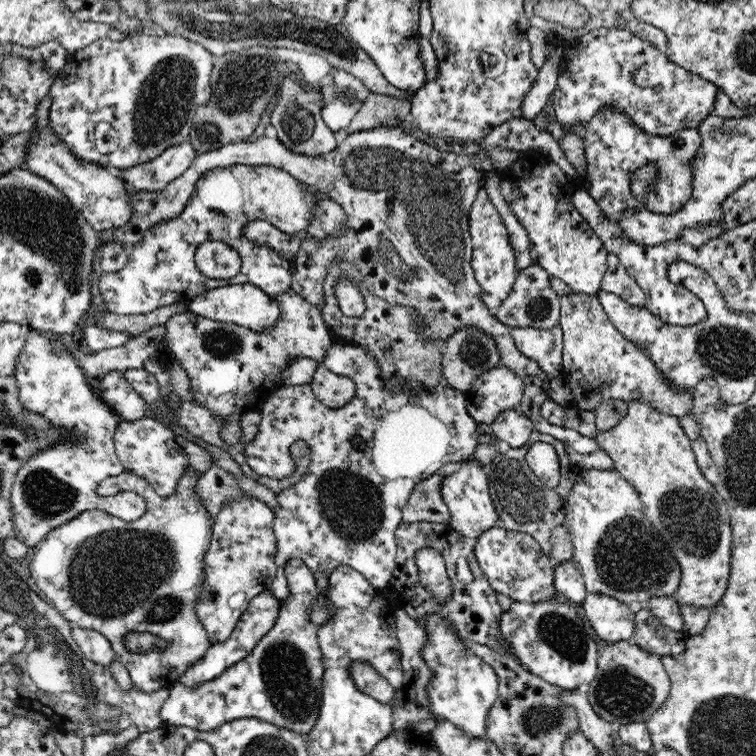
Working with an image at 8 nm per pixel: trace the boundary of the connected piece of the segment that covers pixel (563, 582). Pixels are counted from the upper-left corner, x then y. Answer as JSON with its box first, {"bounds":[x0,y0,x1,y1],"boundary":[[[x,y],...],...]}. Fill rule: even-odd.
{"bounds":[553,560,588,604],"boundary":[[[572,560],[554,564],[553,573],[555,590],[562,592],[572,602],[582,604],[588,592],[582,573]]]}

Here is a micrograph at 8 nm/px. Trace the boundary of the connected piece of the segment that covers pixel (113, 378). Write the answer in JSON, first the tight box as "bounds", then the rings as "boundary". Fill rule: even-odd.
{"bounds":[99,371,146,421],"boundary":[[[111,371],[105,375],[100,382],[99,397],[102,397],[108,406],[116,409],[124,421],[140,420],[146,412],[146,401],[119,371]]]}

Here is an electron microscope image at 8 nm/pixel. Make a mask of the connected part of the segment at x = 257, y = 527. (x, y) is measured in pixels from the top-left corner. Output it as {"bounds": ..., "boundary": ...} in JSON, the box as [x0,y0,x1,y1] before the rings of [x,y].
{"bounds":[195,496,277,644],"boundary":[[[253,496],[234,498],[213,517],[212,540],[203,558],[204,584],[195,611],[211,644],[224,642],[234,630],[249,601],[268,588],[277,566],[273,534],[275,512]]]}

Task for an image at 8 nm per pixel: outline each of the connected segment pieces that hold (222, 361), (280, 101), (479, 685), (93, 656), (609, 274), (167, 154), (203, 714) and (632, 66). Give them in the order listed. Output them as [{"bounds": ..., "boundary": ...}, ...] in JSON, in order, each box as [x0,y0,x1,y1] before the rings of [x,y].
[{"bounds":[162,288,334,445],"boundary":[[[291,288],[281,295],[276,295],[275,301],[280,308],[280,320],[276,322],[276,326],[264,332],[254,332],[230,322],[215,321],[202,315],[196,315],[195,312],[189,310],[174,314],[165,322],[162,342],[165,342],[167,348],[173,350],[175,358],[190,378],[190,389],[192,389],[195,404],[202,405],[210,413],[222,419],[220,437],[228,445],[235,445],[240,440],[241,414],[260,412],[264,401],[282,387],[282,384],[279,384],[280,372],[286,370],[292,360],[306,357],[321,362],[328,348],[334,344],[319,308],[309,304],[294,289]]]},{"bounds":[271,71,337,156],"boundary":[[[297,71],[292,76],[284,76],[280,82],[275,98],[275,107],[271,112],[271,125],[276,129],[277,139],[292,152],[306,156],[322,156],[337,147],[336,134],[330,131],[322,119],[325,104],[322,95],[316,89],[308,89],[302,85],[302,75]]]},{"bounds":[418,613,499,741],"boundary":[[[432,613],[418,621],[425,628],[427,638],[419,655],[433,672],[425,692],[432,718],[444,719],[472,739],[486,741],[487,719],[499,693],[496,671],[472,653],[442,613]]]},{"bounds":[71,627,115,666],"boundary":[[[77,627],[71,628],[71,633],[84,658],[107,666],[115,659],[110,641],[98,631]]]},{"bounds":[601,253,645,307],"boundary":[[[608,253],[608,270],[601,280],[601,291],[620,296],[634,307],[645,307],[645,293],[627,274],[616,254]]]},{"bounds":[115,142,197,192],"boundary":[[[183,142],[167,148],[148,162],[115,172],[132,189],[156,192],[182,176],[197,155],[192,143]]]},{"bounds":[160,558,324,733],"boundary":[[[299,558],[288,560],[284,568],[289,593],[280,603],[273,627],[248,656],[214,680],[207,680],[196,688],[186,687],[180,681],[172,685],[160,710],[163,724],[208,732],[240,718],[256,718],[296,733],[308,733],[314,728],[322,704],[324,667],[317,641],[319,626],[310,621],[308,614],[320,591],[313,572]]]},{"bounds":[552,27,720,136],"boundary":[[[601,27],[576,37],[567,44],[560,57],[558,84],[552,92],[553,107],[555,119],[566,128],[576,124],[587,125],[600,110],[604,110],[604,106],[614,106],[630,116],[644,132],[654,136],[670,136],[679,130],[696,129],[704,117],[715,112],[715,94],[720,91],[715,84],[670,62],[665,51],[658,50],[655,44],[632,34],[628,29]]]}]

